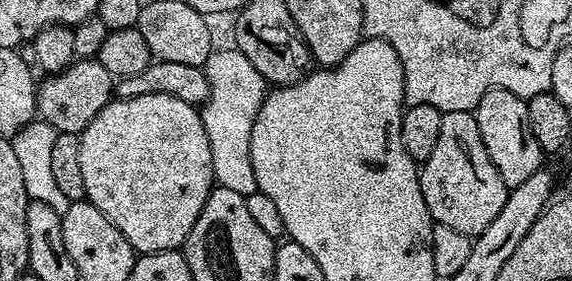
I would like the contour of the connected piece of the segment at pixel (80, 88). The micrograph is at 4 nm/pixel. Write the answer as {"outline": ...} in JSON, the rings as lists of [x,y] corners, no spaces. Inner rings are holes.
{"outline":[[[96,59],[74,60],[62,73],[46,76],[44,80],[37,85],[37,117],[58,133],[80,135],[115,93],[115,78]]]}

